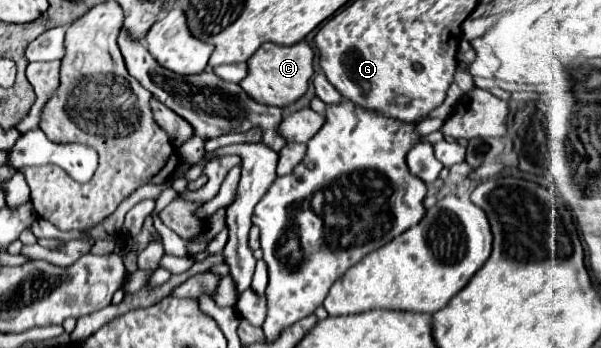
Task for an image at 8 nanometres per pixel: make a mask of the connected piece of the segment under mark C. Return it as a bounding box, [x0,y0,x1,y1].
[239,40,313,108]

